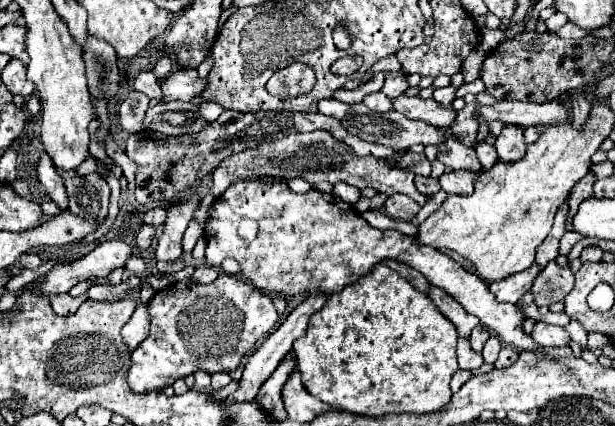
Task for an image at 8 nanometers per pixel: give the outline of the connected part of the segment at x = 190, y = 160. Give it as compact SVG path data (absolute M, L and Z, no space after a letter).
M227 110L223 112L215 122L207 122L201 132L195 134L181 134L181 136L161 136L155 132L137 132L127 138L127 156L139 164L137 172L137 190L135 198L141 206L153 204L153 202L171 202L173 196L183 192L185 188L191 188L197 180L211 174L221 160L245 150L255 148L257 144L263 144L265 140L277 140L285 138L295 132L313 132L313 130L329 130L337 140L343 140L357 152L357 156L375 156L375 158L387 158L391 156L391 148L369 144L347 130L343 130L341 122L333 116L323 114L303 114L303 112L235 112Z

